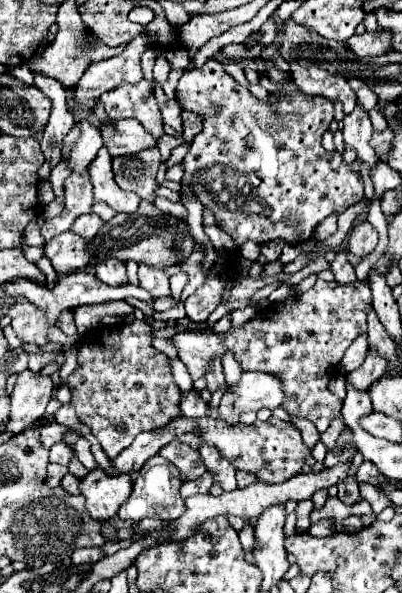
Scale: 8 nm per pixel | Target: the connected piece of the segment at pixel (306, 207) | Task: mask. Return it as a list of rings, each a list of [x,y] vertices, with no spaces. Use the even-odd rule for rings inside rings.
[[[211,58],[203,68],[187,70],[181,76],[175,92],[181,108],[203,116],[203,130],[195,136],[189,154],[183,158],[185,176],[181,180],[179,196],[181,200],[195,196],[215,214],[219,228],[225,230],[239,246],[247,240],[263,244],[277,238],[289,244],[305,244],[323,218],[333,212],[347,210],[351,204],[364,197],[361,174],[351,170],[341,152],[327,152],[321,146],[321,136],[333,120],[333,102],[321,96],[309,96],[293,90],[289,86],[287,74],[275,66],[267,66],[267,76],[273,84],[281,86],[281,96],[269,96],[269,100],[263,102],[255,98],[245,86],[235,82],[229,74],[225,74],[219,60]],[[213,164],[221,164],[223,174],[205,188],[199,176]]]

